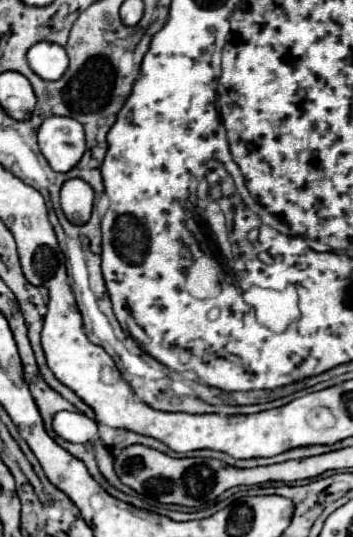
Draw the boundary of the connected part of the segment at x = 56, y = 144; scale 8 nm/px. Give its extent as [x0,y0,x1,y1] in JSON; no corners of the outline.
[38,115,84,171]

